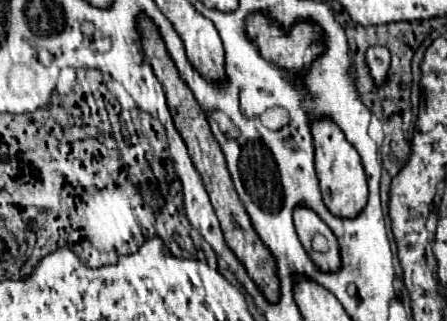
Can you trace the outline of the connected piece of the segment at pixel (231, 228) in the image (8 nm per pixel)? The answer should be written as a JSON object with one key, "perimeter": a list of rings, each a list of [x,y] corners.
{"perimeter":[[[139,17],[137,19],[137,25],[139,25],[139,31],[141,31],[139,37],[141,37],[141,49],[143,49],[145,61],[153,67],[155,77],[163,85],[163,91],[165,91],[167,105],[171,109],[175,127],[181,133],[185,145],[189,149],[189,155],[193,159],[195,169],[203,177],[203,185],[205,185],[205,189],[209,193],[209,199],[211,199],[211,205],[215,209],[215,215],[221,221],[221,229],[225,233],[225,241],[231,247],[231,251],[237,255],[237,259],[245,265],[249,277],[261,287],[261,291],[265,293],[265,297],[275,303],[279,299],[279,281],[275,277],[273,259],[269,255],[269,249],[261,243],[261,239],[257,237],[255,229],[251,227],[249,215],[247,215],[243,203],[239,201],[239,195],[237,195],[237,191],[233,187],[233,181],[231,181],[231,175],[229,175],[229,169],[227,169],[227,163],[225,163],[225,157],[223,157],[223,151],[221,151],[219,143],[215,141],[215,137],[211,133],[207,115],[201,109],[201,105],[195,101],[191,89],[187,89],[187,83],[179,77],[179,71],[175,69],[175,63],[171,61],[171,57],[167,53],[165,41],[163,41],[161,33],[157,31],[157,25],[149,17]]]}

